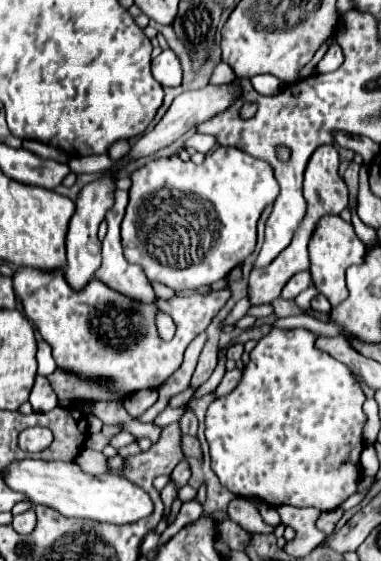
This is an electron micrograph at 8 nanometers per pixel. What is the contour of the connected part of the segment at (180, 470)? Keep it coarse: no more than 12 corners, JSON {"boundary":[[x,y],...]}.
{"boundary":[[183,459],[171,473],[177,489],[187,485],[191,471]]}

